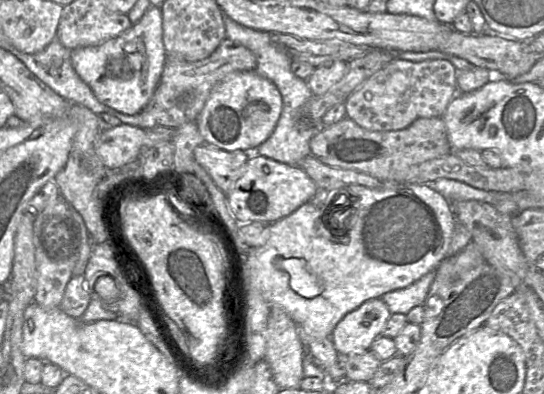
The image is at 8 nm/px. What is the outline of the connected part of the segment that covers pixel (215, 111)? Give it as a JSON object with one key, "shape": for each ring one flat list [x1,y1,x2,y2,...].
{"shape":[[255,70,229,74,216,85,196,123,205,144,222,150,247,150,258,147,275,129,282,112,282,96,276,85]]}

